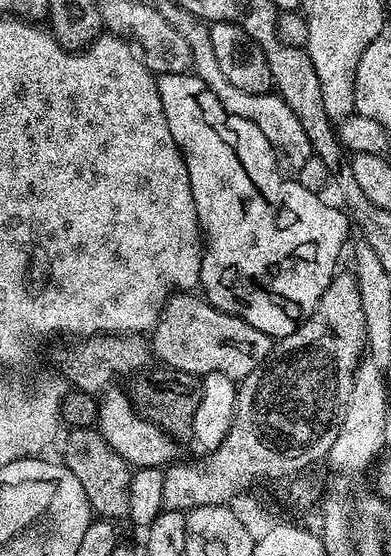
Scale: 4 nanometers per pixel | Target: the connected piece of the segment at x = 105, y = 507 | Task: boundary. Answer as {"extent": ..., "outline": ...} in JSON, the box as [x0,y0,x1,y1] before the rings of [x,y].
{"extent":[61,427,131,522],"outline":[[[74,427],[69,433],[61,458],[65,467],[79,479],[91,509],[98,517],[111,522],[128,519],[131,466],[102,438],[98,429]]]}

